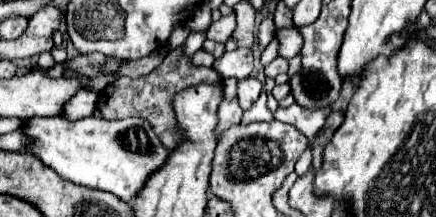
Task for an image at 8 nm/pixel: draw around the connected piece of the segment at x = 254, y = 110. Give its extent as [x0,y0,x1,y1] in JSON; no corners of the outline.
[243,88,273,124]

